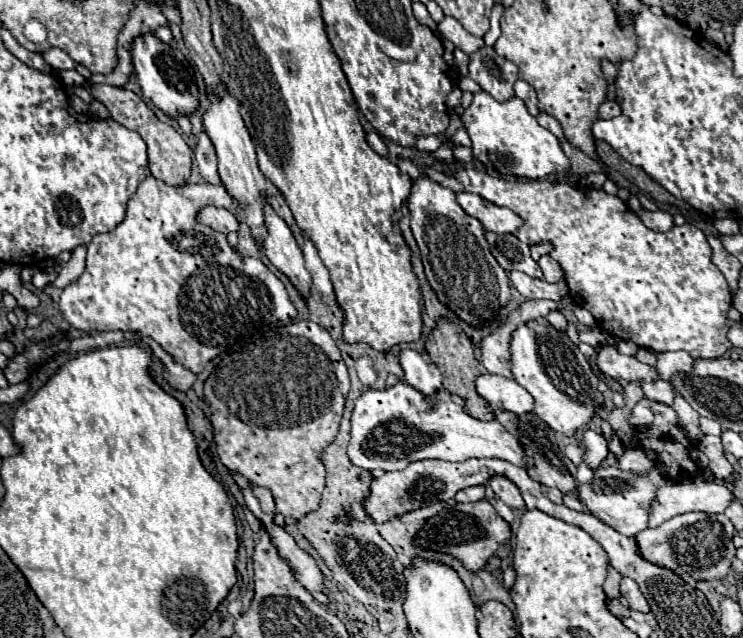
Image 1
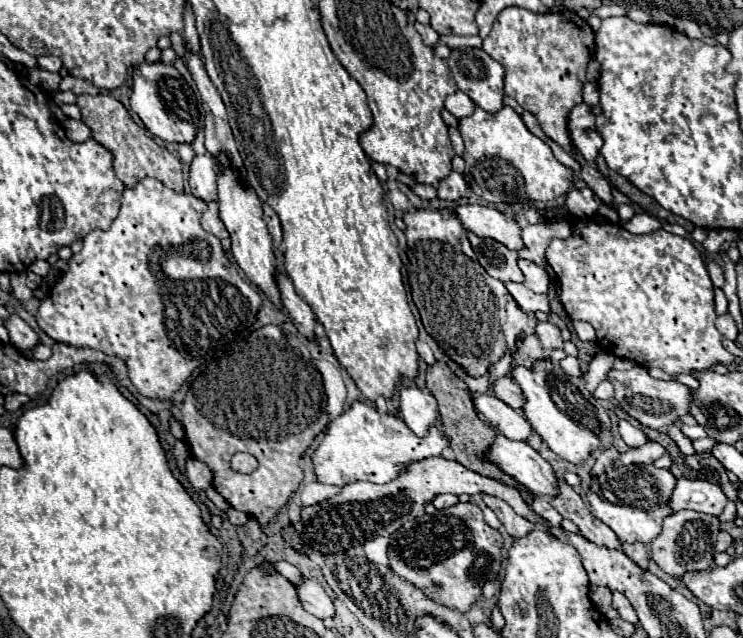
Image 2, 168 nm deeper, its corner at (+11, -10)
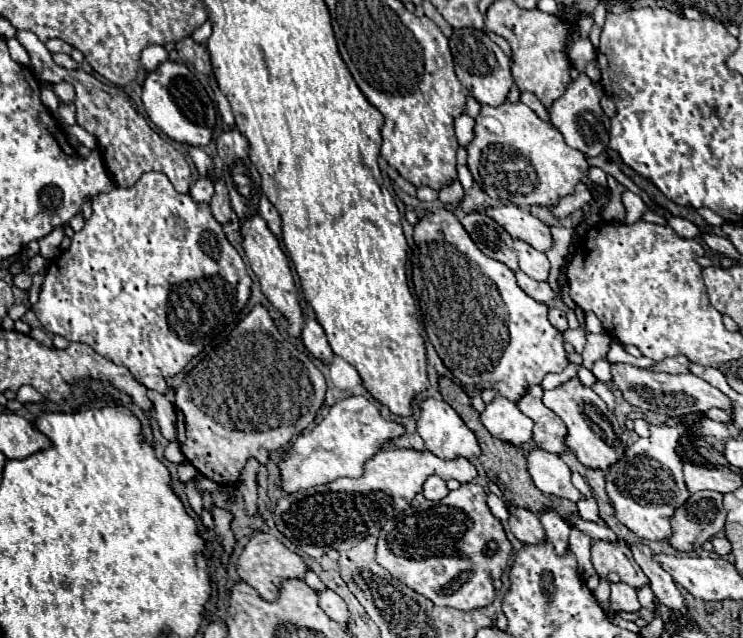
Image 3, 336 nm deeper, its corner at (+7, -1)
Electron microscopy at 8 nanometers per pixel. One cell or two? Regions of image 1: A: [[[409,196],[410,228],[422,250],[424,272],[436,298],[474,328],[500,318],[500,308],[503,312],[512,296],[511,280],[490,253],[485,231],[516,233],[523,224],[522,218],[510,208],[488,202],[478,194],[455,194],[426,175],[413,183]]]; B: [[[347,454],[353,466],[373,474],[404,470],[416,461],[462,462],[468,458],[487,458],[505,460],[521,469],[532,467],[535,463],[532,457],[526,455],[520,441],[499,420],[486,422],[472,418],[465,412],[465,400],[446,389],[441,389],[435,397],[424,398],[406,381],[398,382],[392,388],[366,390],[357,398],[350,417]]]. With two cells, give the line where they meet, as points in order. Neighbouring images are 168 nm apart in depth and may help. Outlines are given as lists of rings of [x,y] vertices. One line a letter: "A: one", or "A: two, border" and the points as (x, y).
A: two, border (456, 194), (457, 203), (468, 214), (475, 217), (485, 230)
B: one

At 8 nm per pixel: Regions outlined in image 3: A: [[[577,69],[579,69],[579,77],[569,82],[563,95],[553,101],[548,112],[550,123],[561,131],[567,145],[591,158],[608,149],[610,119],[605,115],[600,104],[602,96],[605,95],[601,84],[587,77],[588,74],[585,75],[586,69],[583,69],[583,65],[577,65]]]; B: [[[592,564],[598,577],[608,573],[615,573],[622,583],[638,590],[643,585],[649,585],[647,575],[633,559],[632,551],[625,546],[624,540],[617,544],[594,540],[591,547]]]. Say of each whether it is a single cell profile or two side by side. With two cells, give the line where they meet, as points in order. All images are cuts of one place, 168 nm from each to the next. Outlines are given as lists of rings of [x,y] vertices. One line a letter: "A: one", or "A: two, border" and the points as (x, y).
A: one
B: one

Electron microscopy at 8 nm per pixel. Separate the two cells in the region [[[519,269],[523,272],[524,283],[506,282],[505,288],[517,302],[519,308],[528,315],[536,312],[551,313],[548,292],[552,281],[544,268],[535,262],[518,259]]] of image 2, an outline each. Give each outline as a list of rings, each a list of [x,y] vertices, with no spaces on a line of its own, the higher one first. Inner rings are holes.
[[[518,259],[518,265],[521,272],[523,272],[525,286],[529,290],[536,294],[549,292],[552,281],[544,268],[525,259]]]
[[[506,282],[504,286],[509,291],[509,294],[511,294],[511,297],[513,297],[513,300],[517,302],[519,308],[528,315],[536,312],[551,313],[548,293],[536,294],[529,290],[525,283]]]

